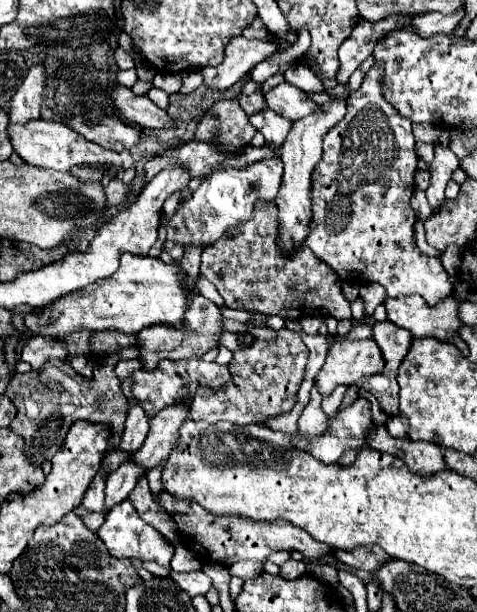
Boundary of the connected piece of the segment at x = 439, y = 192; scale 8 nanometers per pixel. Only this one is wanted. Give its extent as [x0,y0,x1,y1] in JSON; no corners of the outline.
[425,145,457,211]

